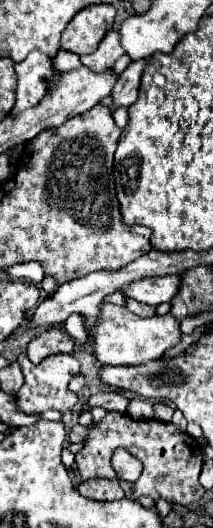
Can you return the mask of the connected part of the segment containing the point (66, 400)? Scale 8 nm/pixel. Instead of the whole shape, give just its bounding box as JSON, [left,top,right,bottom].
[16,353,80,415]

